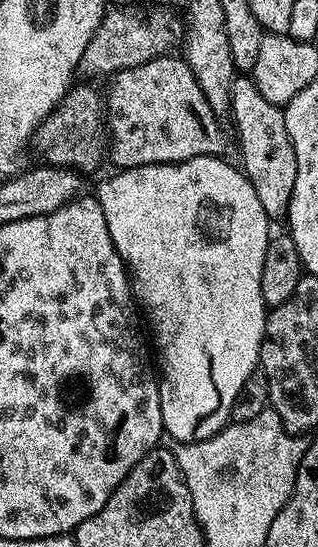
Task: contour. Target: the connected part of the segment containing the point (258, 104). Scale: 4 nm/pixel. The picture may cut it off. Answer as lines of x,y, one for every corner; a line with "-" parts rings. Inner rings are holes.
239,76
231,84
230,121
235,121
239,133
239,154
243,157
241,169
246,174
261,208
265,208
268,219
286,219
289,200
293,196
293,183
297,180
297,156
289,140
283,110
269,104
261,92
257,92
254,81
247,76

